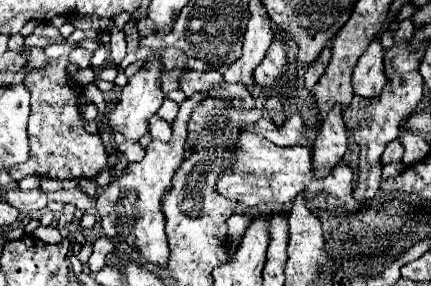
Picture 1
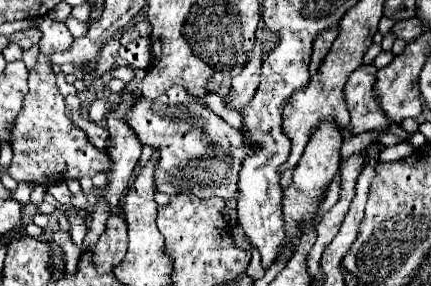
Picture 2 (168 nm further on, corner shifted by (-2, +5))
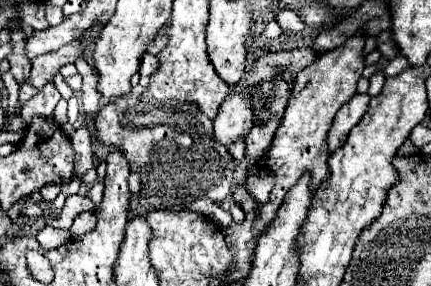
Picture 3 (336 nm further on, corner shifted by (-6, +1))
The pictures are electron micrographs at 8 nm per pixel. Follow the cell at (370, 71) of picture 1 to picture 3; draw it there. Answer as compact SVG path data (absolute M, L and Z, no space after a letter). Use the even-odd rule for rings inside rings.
M356 93L354 101L350 101L350 105L344 105L336 117L334 117L334 123L330 127L330 133L328 133L328 151L336 151L338 147L342 147L342 141L346 141L350 129L354 125L360 123L360 119L364 117L366 109L368 109L368 103L370 103L370 97L368 95L360 95Z

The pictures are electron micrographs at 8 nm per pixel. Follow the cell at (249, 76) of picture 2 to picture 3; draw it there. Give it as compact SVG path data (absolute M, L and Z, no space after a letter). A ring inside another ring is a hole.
M230 95L214 119L214 141L222 143L224 147L230 147L236 141L244 141L246 135L252 129L252 117L250 117L250 95Z

